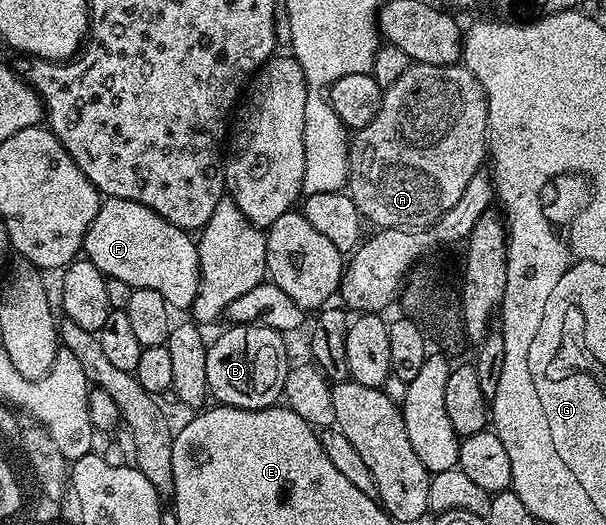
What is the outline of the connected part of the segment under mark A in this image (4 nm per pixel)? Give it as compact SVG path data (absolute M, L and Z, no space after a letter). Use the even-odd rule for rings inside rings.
M412 64L394 84L384 89L377 116L373 116L365 128L354 131L350 139L346 189L360 215L370 225L372 222L373 227L384 230L420 230L433 225L457 204L473 174L485 166L489 154L488 124L487 93L466 66Z

